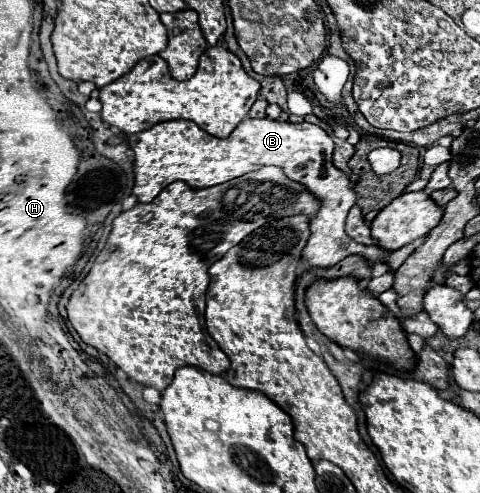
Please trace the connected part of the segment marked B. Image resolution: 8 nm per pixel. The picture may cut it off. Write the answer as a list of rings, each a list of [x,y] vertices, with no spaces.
[[[244,119],[230,137],[218,139],[204,133],[190,121],[162,121],[154,127],[128,137],[134,151],[134,187],[132,193],[140,203],[150,203],[168,183],[184,181],[194,189],[226,183],[234,177],[263,166],[280,167],[292,181],[302,183],[318,201],[320,209],[310,219],[310,237],[302,249],[302,261],[306,269],[328,269],[352,253],[360,253],[372,263],[380,263],[386,251],[370,245],[358,245],[344,233],[344,221],[350,207],[356,203],[346,173],[332,165],[334,141],[318,125],[312,123],[288,123],[272,119]]]

